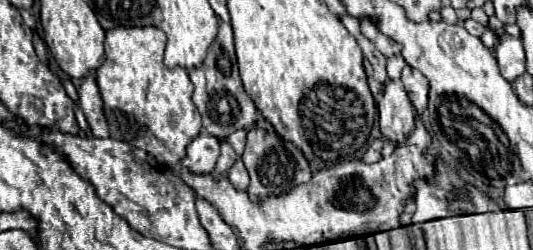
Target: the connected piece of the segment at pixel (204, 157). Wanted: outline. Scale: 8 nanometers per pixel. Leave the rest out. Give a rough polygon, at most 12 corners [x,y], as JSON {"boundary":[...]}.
{"boundary":[[202,132],[186,146],[182,166],[212,174],[218,140]]}

